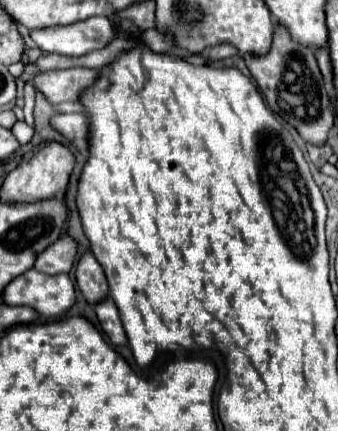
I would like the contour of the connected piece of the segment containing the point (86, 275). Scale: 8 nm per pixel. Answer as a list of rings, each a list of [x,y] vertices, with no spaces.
[[[93,254],[81,256],[81,260],[75,268],[75,280],[77,280],[77,286],[83,294],[83,298],[93,306],[103,302],[109,296],[105,272],[103,272],[101,264],[93,258]]]

